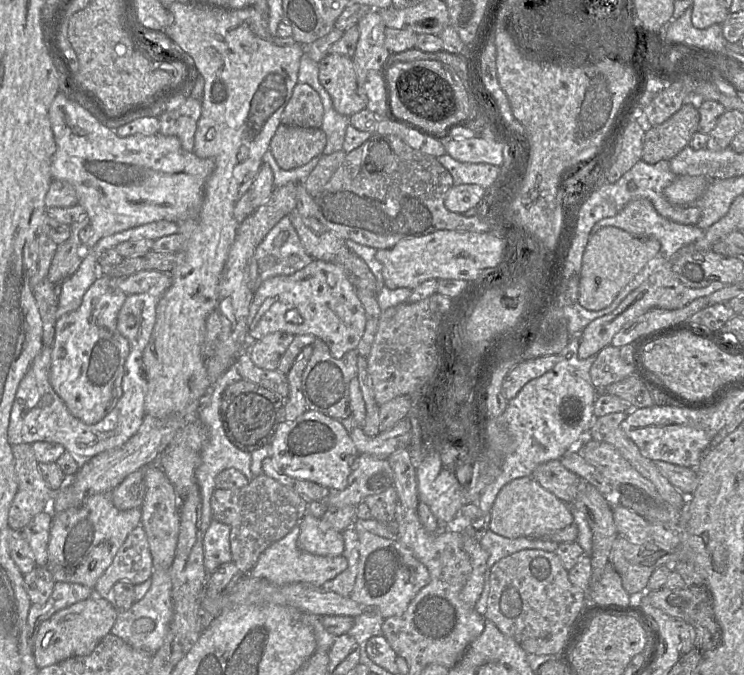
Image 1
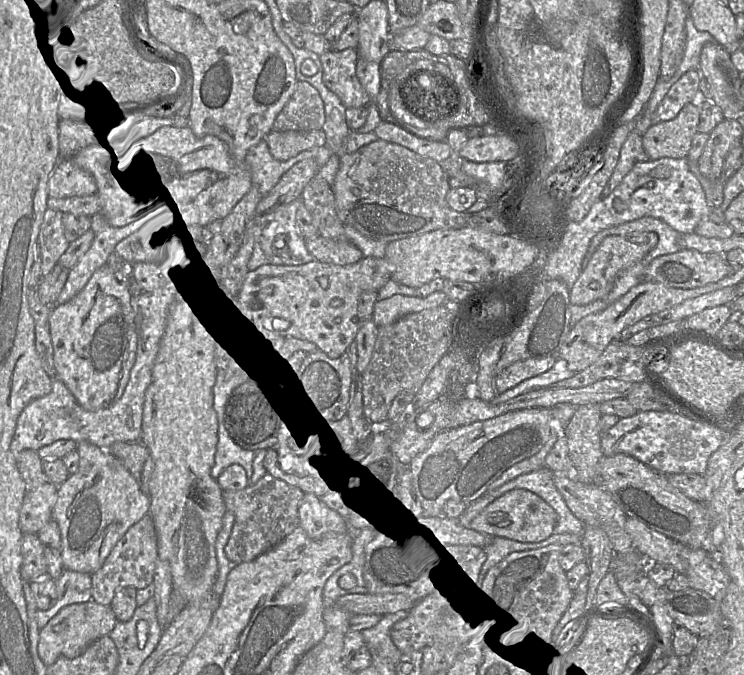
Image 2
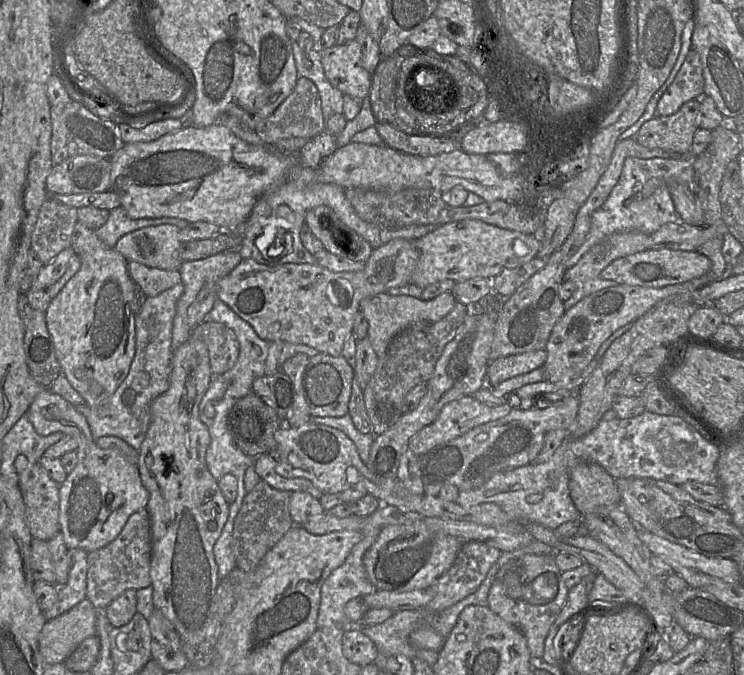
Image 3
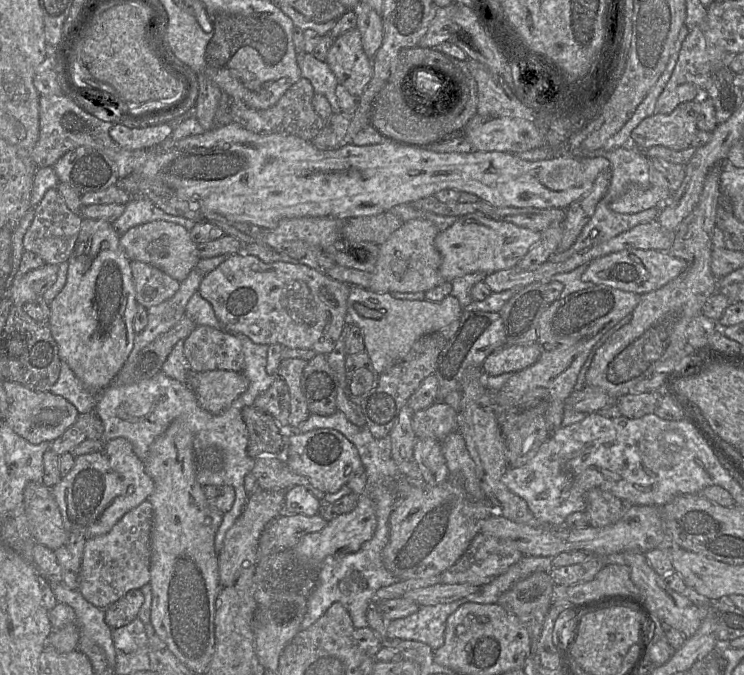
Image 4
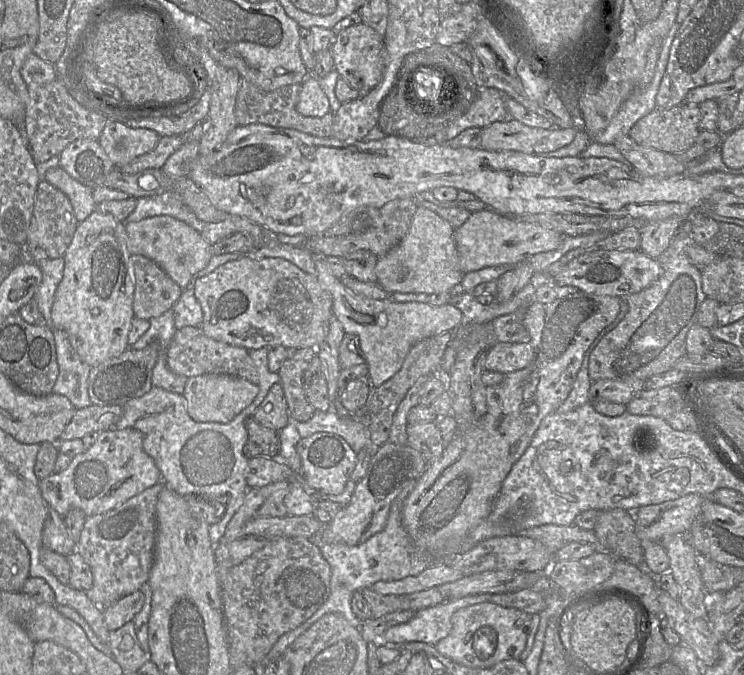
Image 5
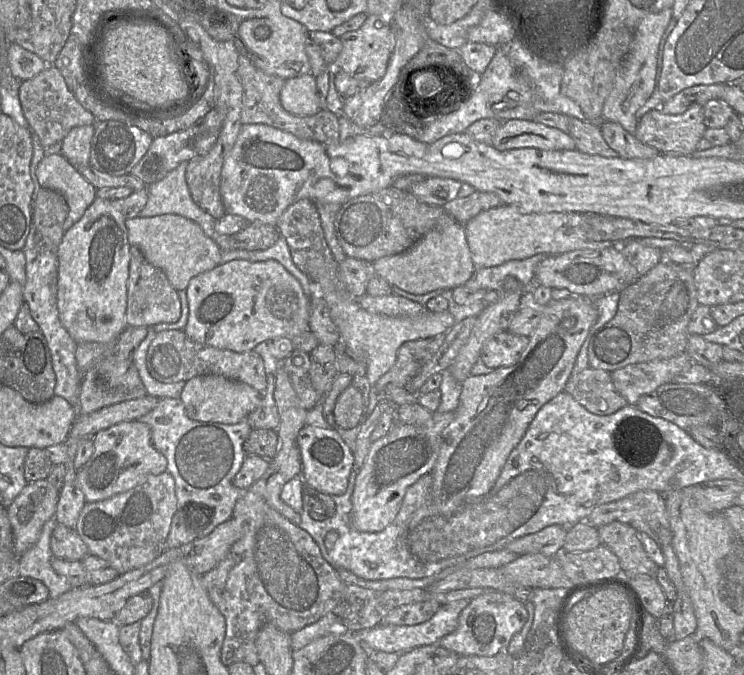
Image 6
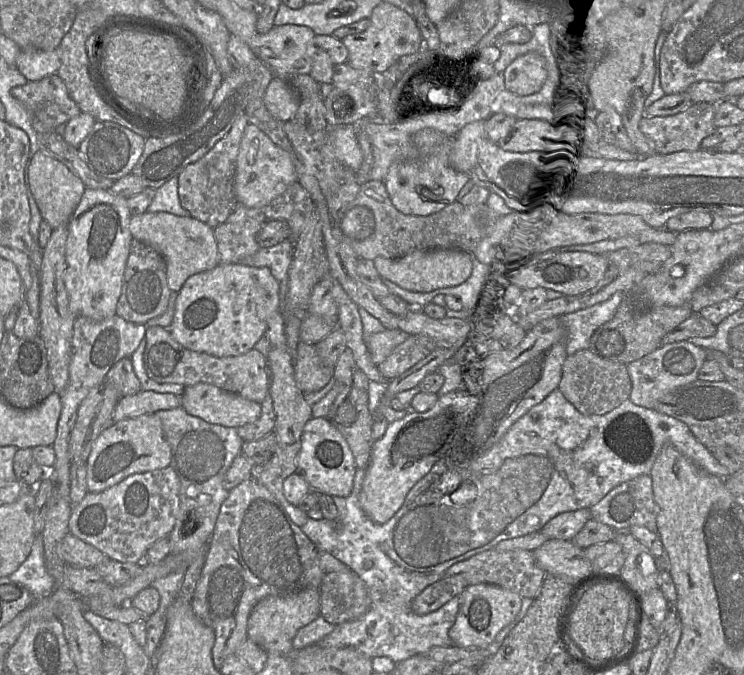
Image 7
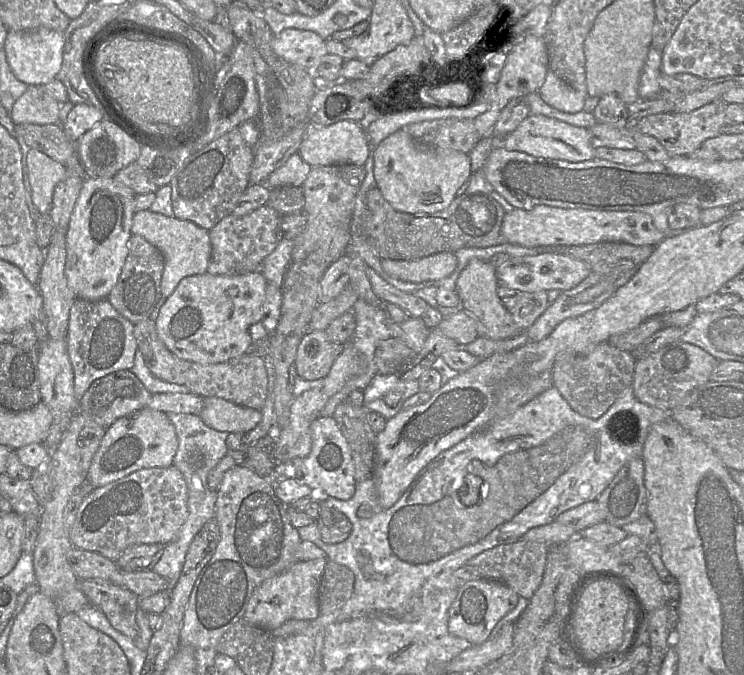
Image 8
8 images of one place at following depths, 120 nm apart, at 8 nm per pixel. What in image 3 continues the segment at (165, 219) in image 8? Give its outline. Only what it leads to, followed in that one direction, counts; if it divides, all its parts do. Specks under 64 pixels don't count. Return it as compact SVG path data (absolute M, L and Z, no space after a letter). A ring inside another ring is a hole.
M162 224L145 227L121 237L114 250L128 262L135 261L150 268L177 270L182 264L180 256L180 229Z

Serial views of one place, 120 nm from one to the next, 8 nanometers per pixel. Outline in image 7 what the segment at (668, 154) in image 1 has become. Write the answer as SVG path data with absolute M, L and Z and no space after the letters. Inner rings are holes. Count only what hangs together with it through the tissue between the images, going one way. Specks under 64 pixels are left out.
M699 102L675 115L670 116L643 116L639 123L640 131L655 146L656 153L671 154L680 151L698 151L704 138L712 135L715 107L717 103Z

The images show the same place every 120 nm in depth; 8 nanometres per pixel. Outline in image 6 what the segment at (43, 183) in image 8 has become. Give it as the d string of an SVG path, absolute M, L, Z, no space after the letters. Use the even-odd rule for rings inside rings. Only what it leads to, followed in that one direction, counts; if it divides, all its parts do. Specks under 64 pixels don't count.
M62 154L44 156L37 166L36 176L41 187L65 197L69 206L63 224L65 232L82 218L97 198L96 188Z

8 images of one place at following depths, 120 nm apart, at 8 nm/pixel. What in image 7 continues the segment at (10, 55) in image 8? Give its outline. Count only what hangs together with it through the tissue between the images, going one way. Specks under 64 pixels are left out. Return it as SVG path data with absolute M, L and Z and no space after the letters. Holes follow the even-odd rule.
M21 49L16 57L15 68L28 80L38 81L57 73L61 60L56 50Z

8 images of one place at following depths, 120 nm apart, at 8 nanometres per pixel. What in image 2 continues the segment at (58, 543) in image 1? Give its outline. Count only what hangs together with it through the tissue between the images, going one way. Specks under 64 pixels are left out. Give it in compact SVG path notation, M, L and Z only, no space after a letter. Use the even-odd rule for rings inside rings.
M81 441L77 443L76 451L79 455L78 469L58 486L52 519L57 522L60 530L64 569L92 575L102 567L114 546L128 529L149 514L150 498L140 490L122 462L108 450Z

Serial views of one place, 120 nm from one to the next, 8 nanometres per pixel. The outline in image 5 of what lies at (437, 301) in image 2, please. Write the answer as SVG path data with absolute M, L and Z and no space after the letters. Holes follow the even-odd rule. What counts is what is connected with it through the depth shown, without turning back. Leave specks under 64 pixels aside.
M312 253L316 276L321 286L333 299L333 315L341 322L346 334L359 338L374 387L395 375L410 349L417 342L455 329L463 322L461 311L449 302L433 306L423 302L398 302L391 298L376 300L354 293L337 278L327 265L327 256Z

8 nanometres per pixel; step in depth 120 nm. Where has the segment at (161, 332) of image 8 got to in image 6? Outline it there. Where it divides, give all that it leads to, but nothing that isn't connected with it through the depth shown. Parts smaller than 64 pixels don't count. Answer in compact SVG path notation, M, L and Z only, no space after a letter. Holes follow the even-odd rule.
M235 259L224 264L220 264L212 270L193 277L188 284L186 293L189 302L189 317L184 331L190 339L198 343L207 344L219 349L243 353L253 350L261 342L280 337L285 337L292 340L294 337L310 330L310 298L304 293L300 282L291 273L289 273L281 263L273 259L261 262Z

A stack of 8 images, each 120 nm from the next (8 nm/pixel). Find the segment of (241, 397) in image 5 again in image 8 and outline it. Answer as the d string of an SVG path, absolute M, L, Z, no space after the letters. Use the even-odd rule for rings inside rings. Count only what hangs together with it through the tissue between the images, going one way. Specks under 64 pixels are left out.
M218 397L204 398L199 416L210 428L227 433L250 431L262 420L261 411Z

